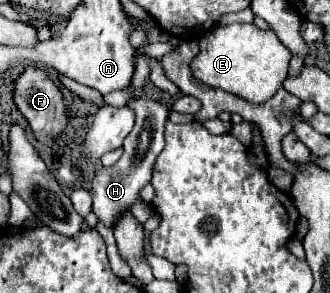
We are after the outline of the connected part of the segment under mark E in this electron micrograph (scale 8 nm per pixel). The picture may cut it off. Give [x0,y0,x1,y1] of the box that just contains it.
[191,24,291,104]

